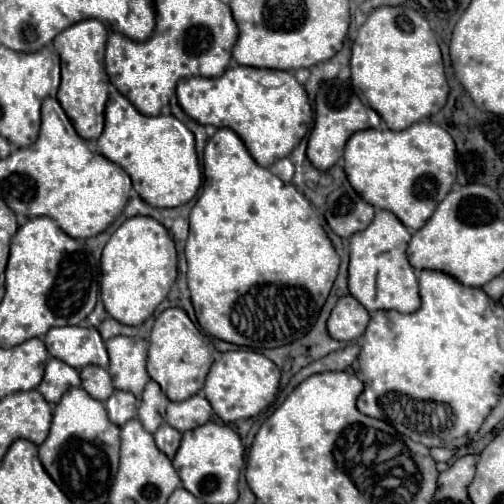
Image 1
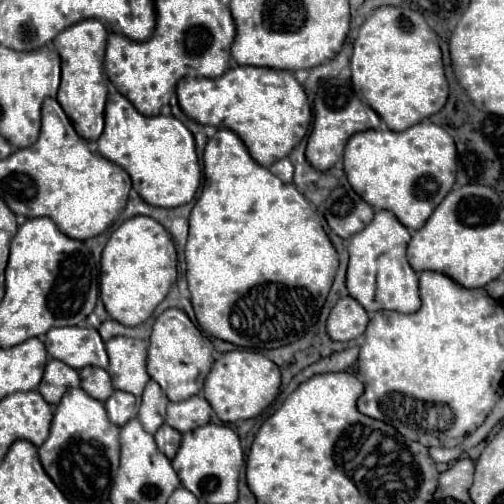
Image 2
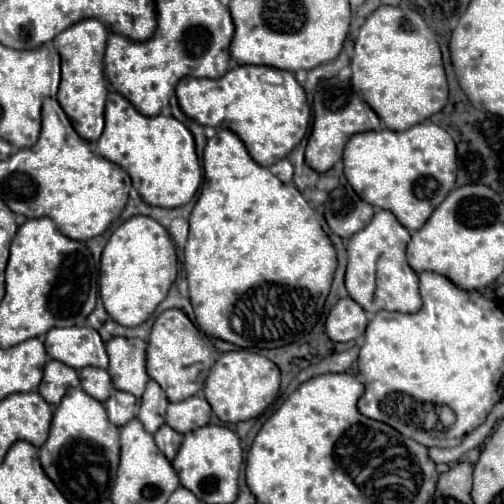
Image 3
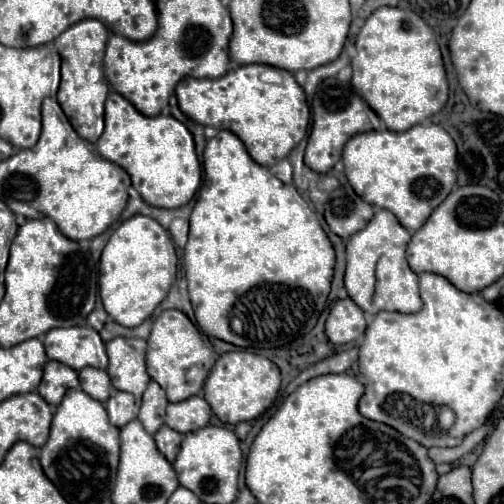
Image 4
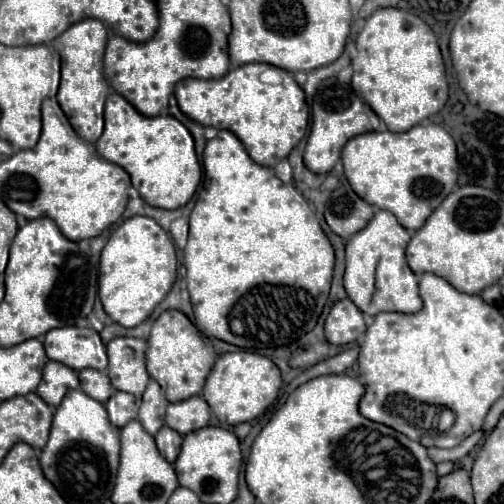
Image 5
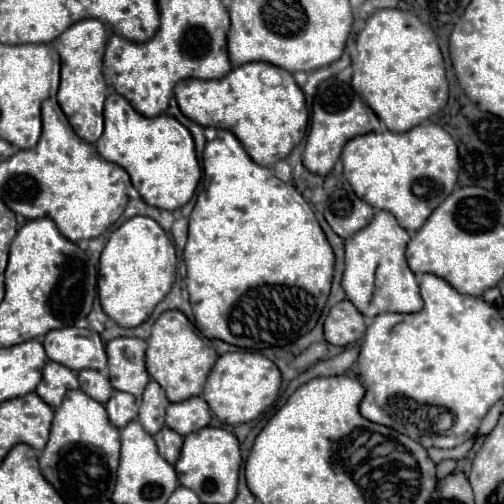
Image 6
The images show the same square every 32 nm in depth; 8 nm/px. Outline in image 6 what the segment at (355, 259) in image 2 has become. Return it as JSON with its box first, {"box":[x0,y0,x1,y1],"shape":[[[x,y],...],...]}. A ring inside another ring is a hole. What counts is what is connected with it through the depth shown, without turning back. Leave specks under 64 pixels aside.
{"box":[342,210,422,316],"shape":[[[378,210],[372,222],[346,240],[346,270],[342,278],[342,288],[356,304],[356,308],[368,316],[380,312],[418,312],[422,310],[422,298],[418,292],[418,282],[406,264],[406,244],[410,234],[396,222],[396,218]],[[380,262],[380,264],[378,264]],[[378,266],[378,268],[376,268]]]}

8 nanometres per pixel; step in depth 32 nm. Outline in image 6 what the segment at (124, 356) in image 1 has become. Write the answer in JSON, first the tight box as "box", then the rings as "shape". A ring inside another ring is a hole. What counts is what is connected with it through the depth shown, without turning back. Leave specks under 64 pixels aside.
{"box":[106,338,150,398],"shape":[[[114,338],[106,344],[106,352],[112,386],[140,398],[150,380],[144,366],[146,342],[140,338]]]}

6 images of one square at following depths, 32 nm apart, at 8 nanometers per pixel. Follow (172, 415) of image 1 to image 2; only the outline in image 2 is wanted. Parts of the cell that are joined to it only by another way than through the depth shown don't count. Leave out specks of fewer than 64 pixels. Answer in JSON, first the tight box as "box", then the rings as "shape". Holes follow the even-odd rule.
{"box":[166,396,212,432],"shape":[[[192,396],[182,402],[170,402],[166,412],[166,422],[178,432],[188,432],[192,428],[204,426],[210,422],[212,408],[202,396]]]}

